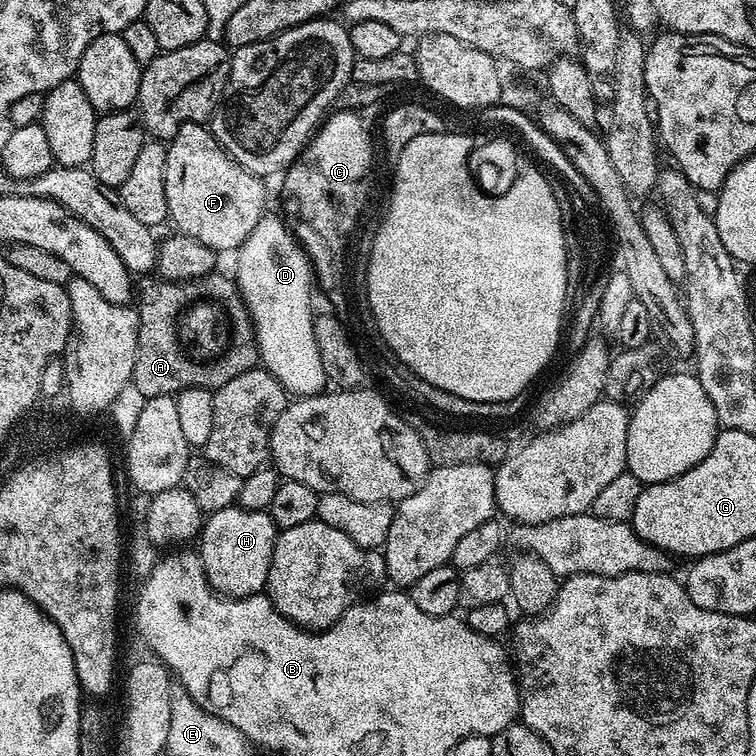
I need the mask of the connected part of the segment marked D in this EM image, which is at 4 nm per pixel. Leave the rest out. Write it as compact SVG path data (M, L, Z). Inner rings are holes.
M265 214L250 230L246 242L235 249L236 274L234 281L243 307L248 307L252 328L256 331L254 347L258 360L278 380L284 391L293 397L318 396L326 388L326 377L322 370L322 358L318 358L318 342L314 342L314 311L312 312L312 288L314 292L314 269L308 253L298 243L297 237L272 214Z

